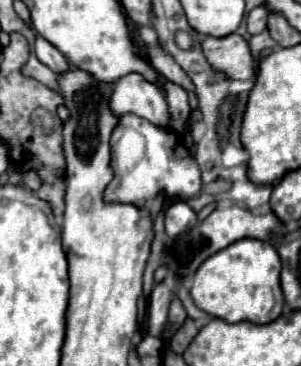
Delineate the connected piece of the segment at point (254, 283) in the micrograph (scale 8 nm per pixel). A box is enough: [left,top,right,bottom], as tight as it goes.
[192,238,284,324]

